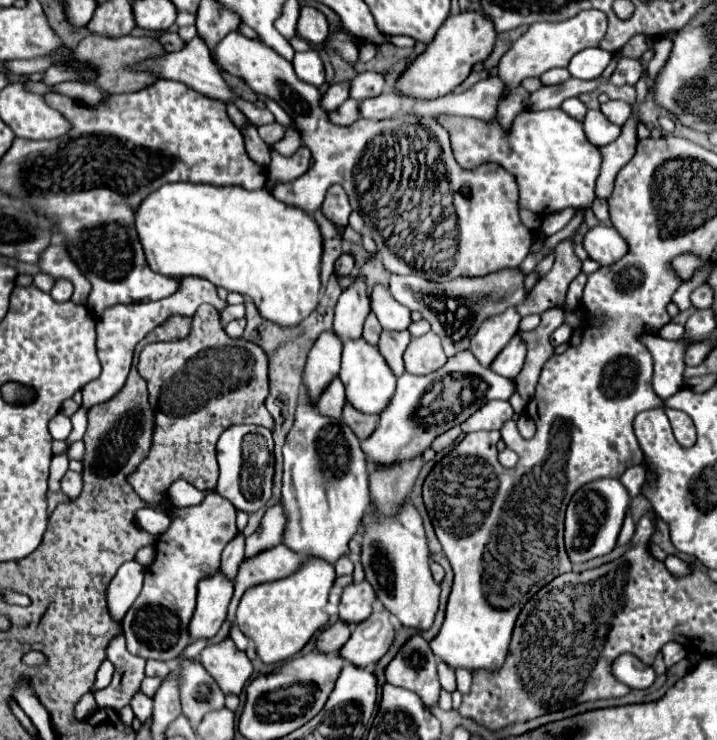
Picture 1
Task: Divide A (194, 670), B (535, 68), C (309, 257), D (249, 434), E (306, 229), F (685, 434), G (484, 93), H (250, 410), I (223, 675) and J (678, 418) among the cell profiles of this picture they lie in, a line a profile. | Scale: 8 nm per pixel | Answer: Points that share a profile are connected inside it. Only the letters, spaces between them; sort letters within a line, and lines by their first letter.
A
B
C E
D
F J
G
H
I

